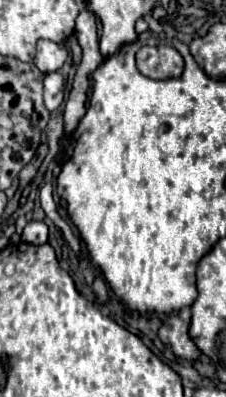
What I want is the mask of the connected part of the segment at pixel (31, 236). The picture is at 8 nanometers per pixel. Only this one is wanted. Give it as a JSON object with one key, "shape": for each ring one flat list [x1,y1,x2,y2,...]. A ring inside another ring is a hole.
{"shape":[[31,221,23,229,21,241,31,245,43,245,47,243,47,235,49,235,49,227,43,221]]}

